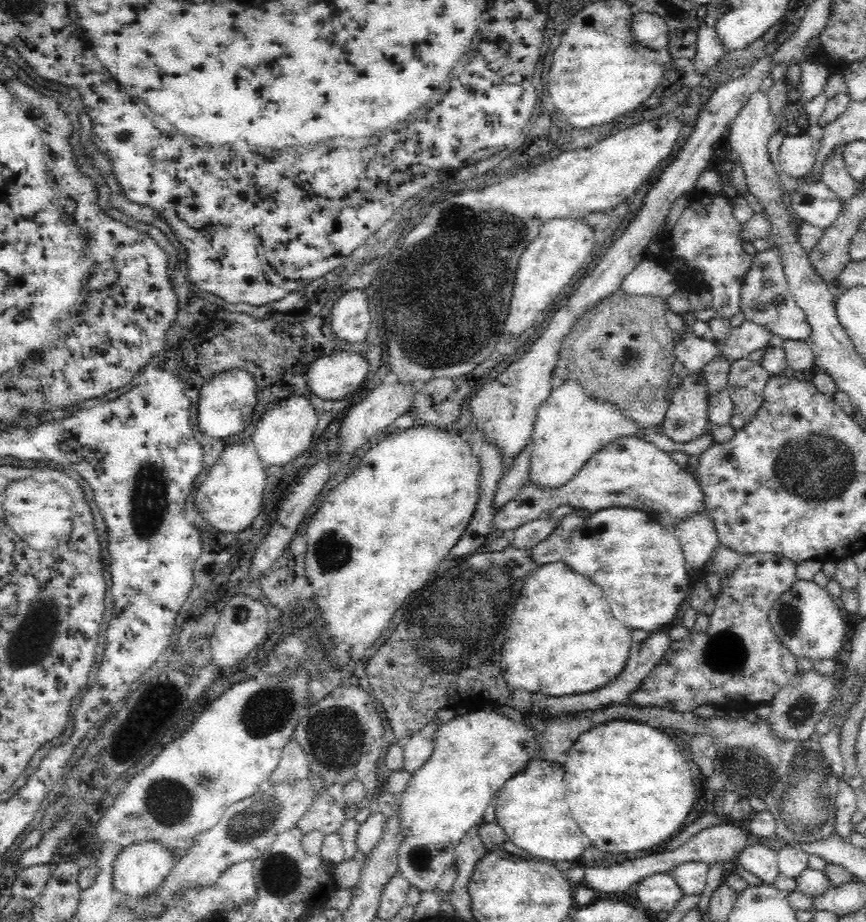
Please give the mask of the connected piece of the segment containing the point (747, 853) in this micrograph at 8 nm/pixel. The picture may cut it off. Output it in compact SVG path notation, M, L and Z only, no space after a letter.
M764 843L745 846L737 854L734 864L768 885L773 885L779 874L777 850Z

